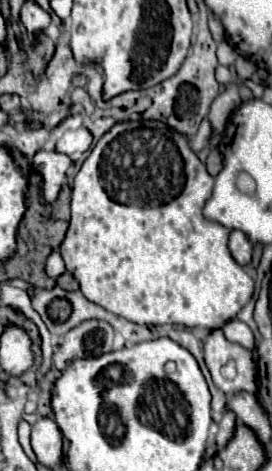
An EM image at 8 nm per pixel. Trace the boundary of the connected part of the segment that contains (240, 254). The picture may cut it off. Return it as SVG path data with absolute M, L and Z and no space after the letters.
M232 230L232 232L230 232L228 248L230 248L232 258L234 258L240 266L250 264L250 260L252 260L252 244L250 244L250 240L246 238L246 234L244 234L244 232Z

